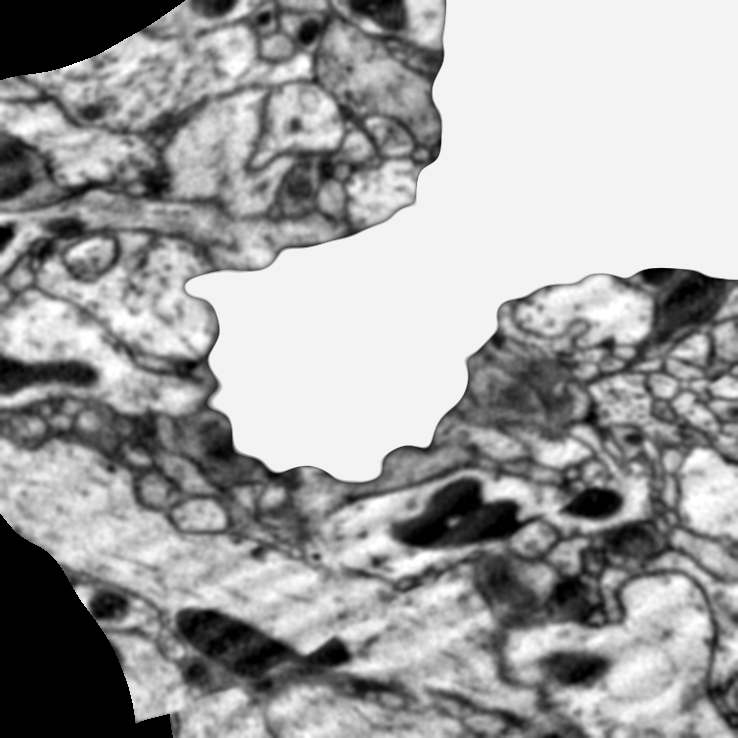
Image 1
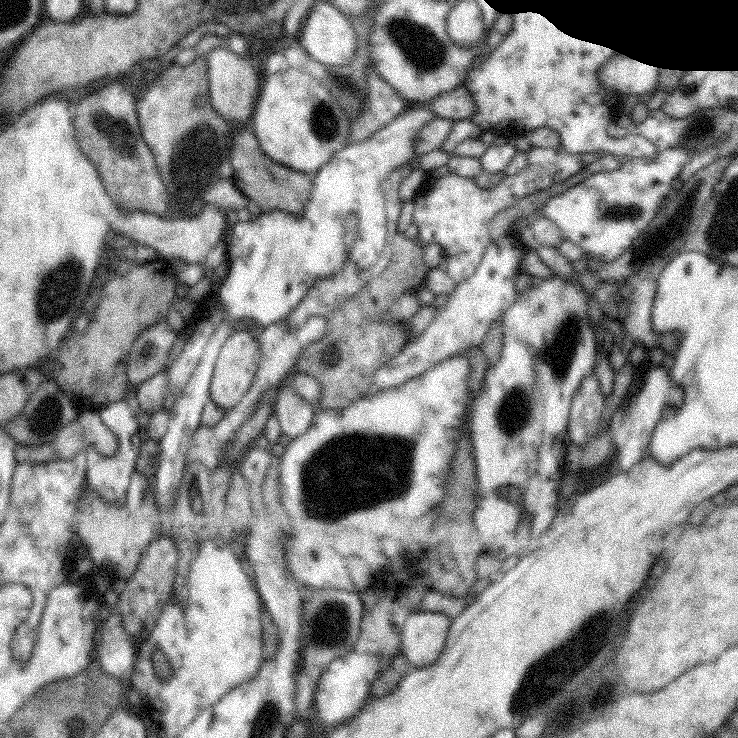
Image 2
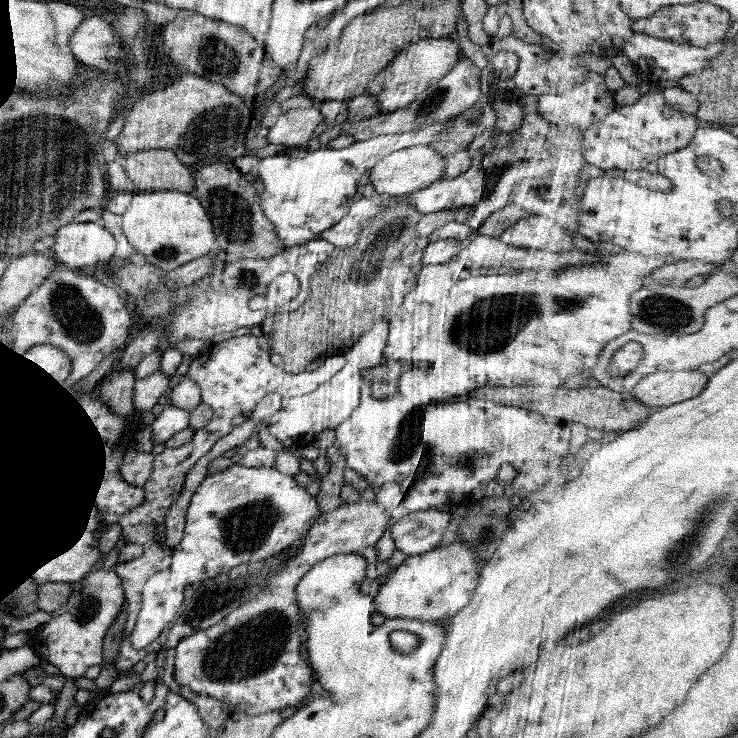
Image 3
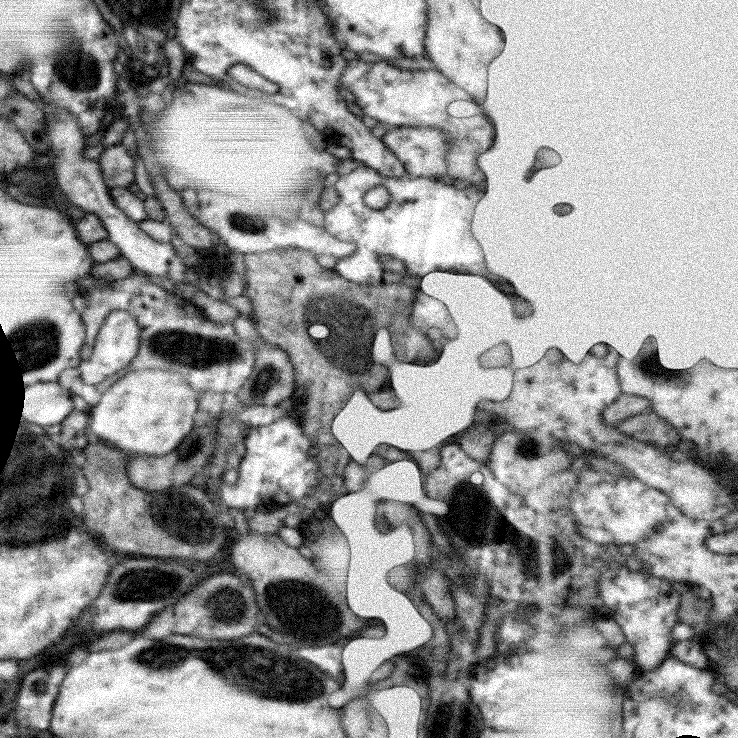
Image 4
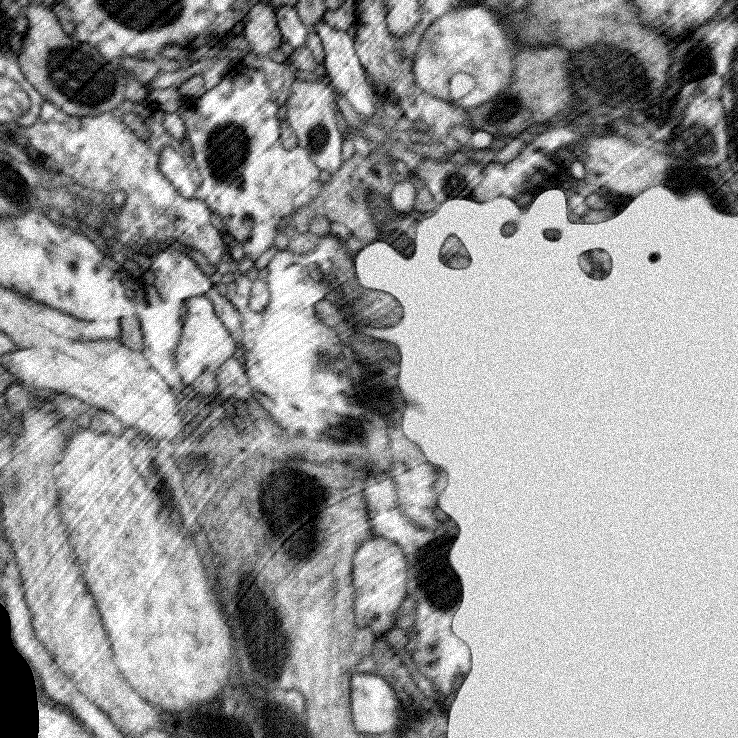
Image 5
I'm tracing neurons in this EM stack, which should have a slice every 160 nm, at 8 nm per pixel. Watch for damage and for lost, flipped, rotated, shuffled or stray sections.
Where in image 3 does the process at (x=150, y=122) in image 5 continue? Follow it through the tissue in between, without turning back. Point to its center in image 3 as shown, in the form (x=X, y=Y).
(x=253, y=657)

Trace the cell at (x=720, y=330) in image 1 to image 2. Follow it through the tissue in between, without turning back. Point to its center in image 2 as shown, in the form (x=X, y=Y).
(x=456, y=105)

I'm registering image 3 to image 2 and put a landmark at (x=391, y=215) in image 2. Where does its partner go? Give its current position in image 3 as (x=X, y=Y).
(x=249, y=316)

